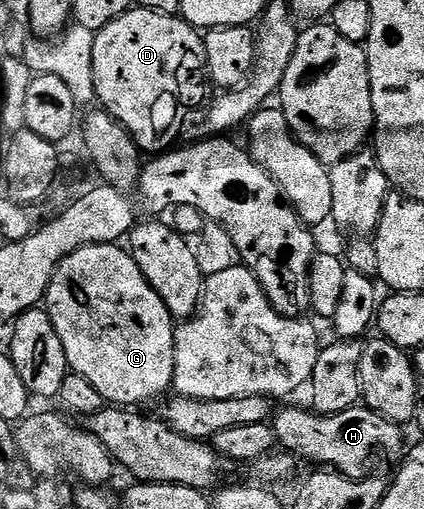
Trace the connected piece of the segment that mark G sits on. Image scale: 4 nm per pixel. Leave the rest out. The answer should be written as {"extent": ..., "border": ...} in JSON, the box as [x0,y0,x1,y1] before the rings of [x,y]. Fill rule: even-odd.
{"extent":[44,244,176,408],"border":[[[118,244],[85,246],[69,254],[58,265],[56,272],[52,276],[50,286],[46,290],[44,308],[49,312],[52,324],[56,324],[56,333],[60,336],[60,344],[64,344],[67,367],[73,373],[84,376],[84,380],[89,380],[95,386],[96,392],[100,392],[100,396],[106,398],[107,403],[119,408],[138,408],[141,407],[141,402],[150,402],[153,398],[158,397],[161,399],[167,393],[165,390],[169,391],[173,387],[174,369],[176,368],[176,352],[174,351],[176,320],[168,312],[164,300],[160,300],[160,296],[156,296],[156,292],[148,284],[148,280],[144,280],[144,272],[140,272],[140,268],[136,264],[136,260],[130,255],[129,249],[123,248]]]}

